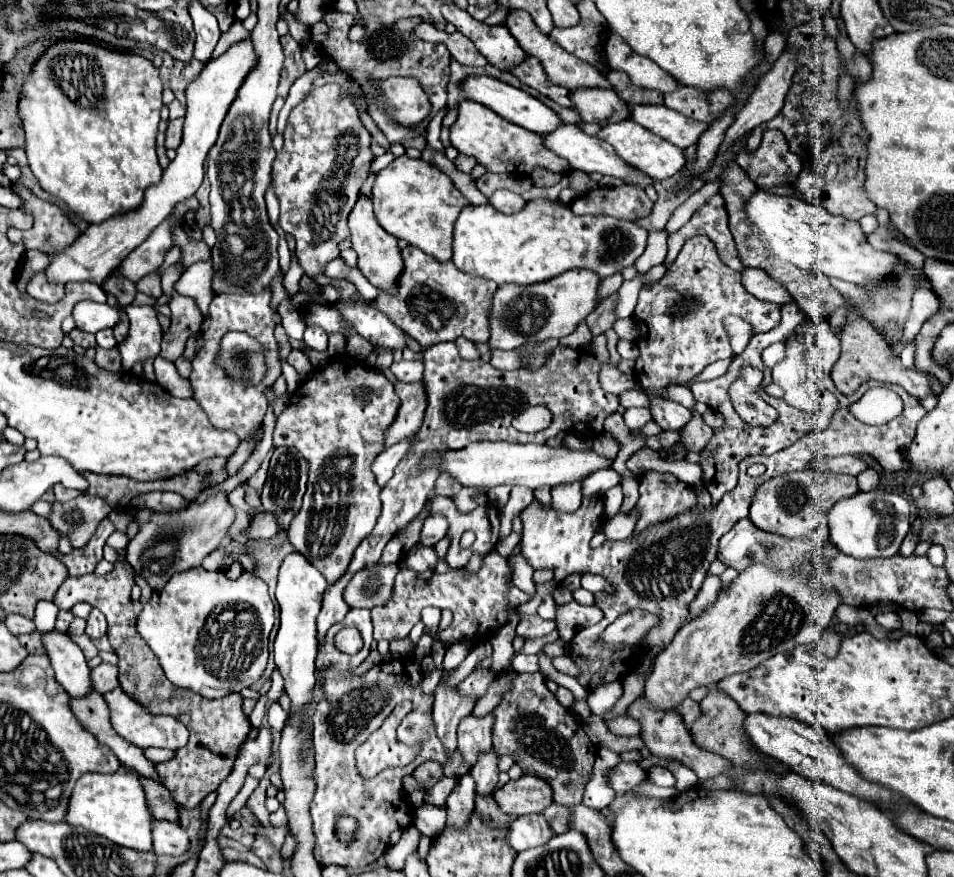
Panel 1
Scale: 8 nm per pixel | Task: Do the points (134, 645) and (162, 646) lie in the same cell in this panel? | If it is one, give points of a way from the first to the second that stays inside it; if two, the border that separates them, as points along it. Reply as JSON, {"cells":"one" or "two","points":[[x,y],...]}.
{"cells":"two","points":[[143,606],[142,614],[137,622],[137,632],[140,632],[142,639],[148,643],[149,648],[158,657],[165,676],[176,687],[194,691]]}

